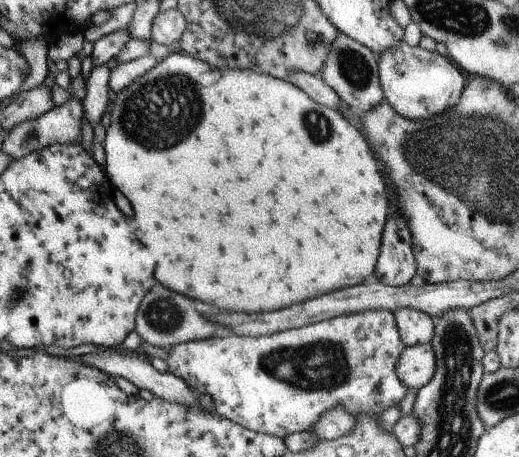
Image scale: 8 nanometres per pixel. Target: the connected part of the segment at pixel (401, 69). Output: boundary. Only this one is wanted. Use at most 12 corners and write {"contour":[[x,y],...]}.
{"contour":[[403,41],[377,56],[384,100],[420,121],[443,113],[468,77]]}

